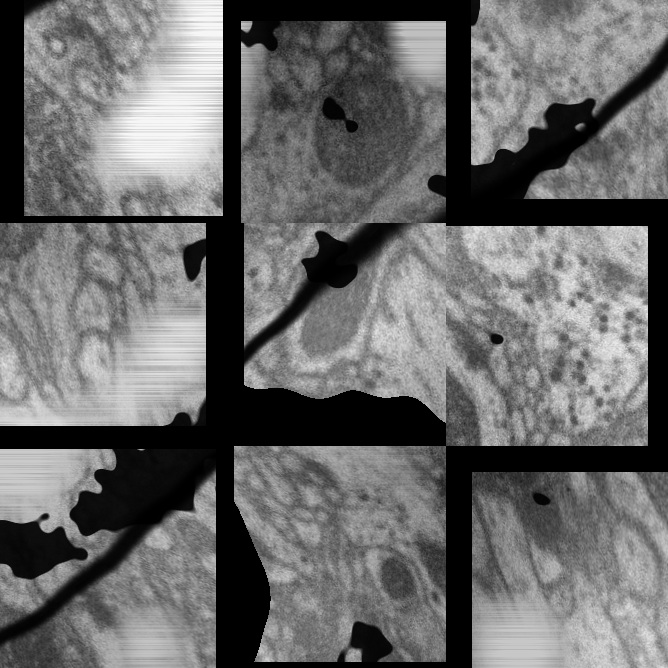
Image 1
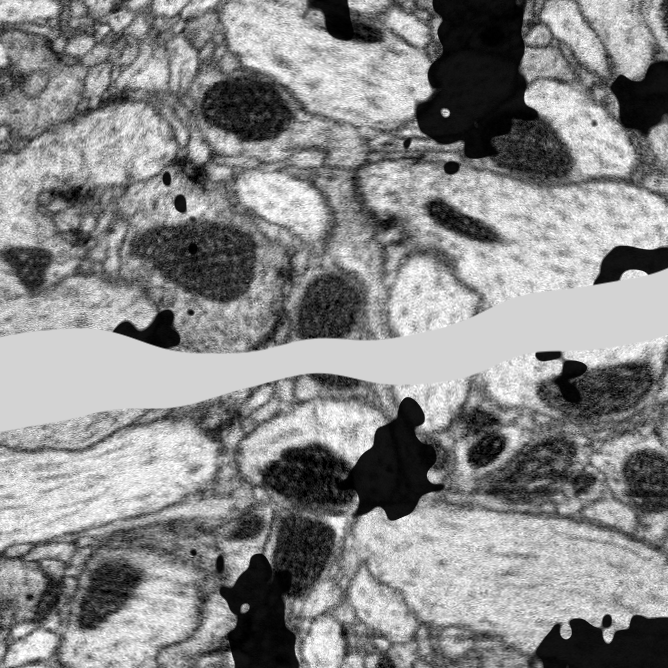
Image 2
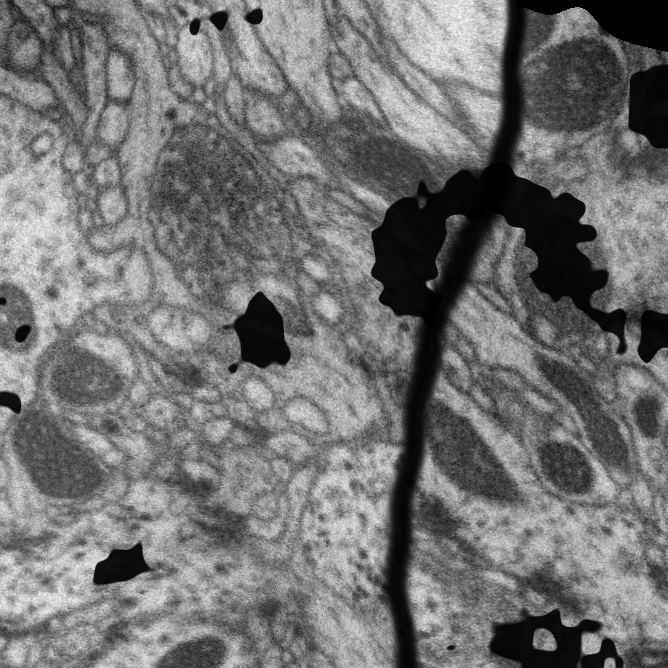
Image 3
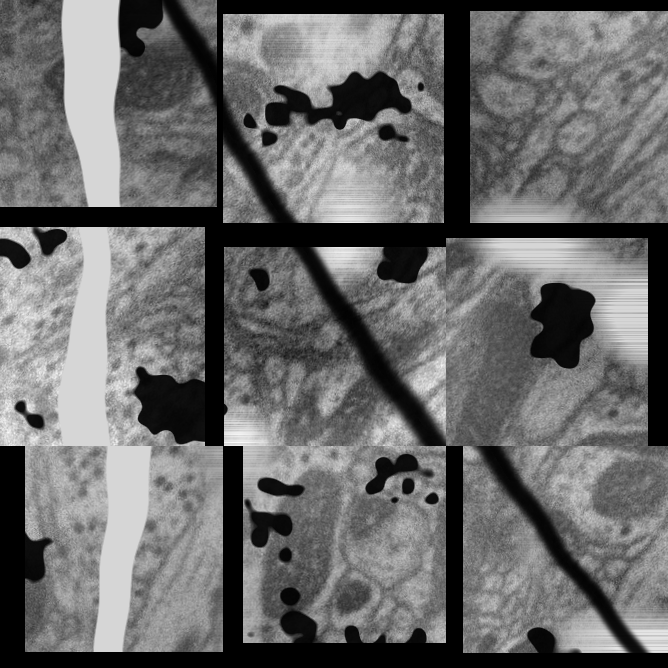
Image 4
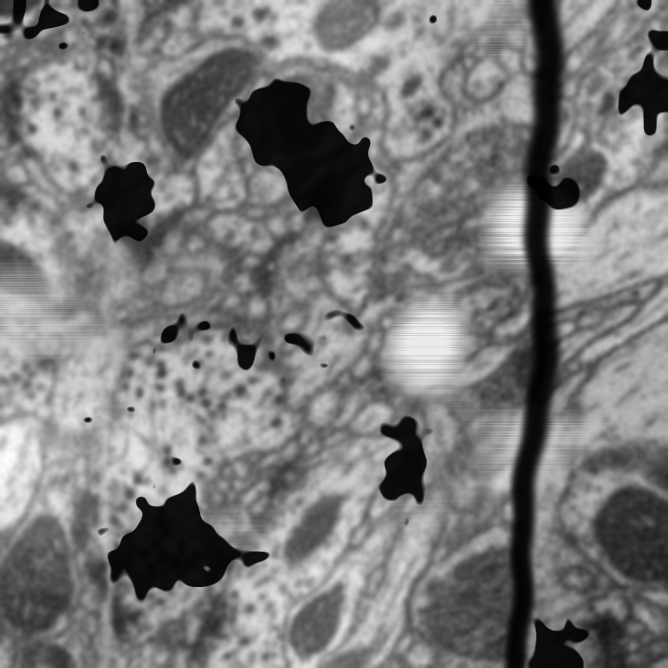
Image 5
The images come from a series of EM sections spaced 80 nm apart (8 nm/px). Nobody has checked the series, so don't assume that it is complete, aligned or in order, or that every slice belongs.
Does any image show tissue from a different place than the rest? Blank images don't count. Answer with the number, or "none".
2

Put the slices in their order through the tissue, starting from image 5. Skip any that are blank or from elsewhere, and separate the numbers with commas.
5, 3, 1, 4

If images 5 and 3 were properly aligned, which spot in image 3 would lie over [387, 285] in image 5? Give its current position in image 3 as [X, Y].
[288, 317]

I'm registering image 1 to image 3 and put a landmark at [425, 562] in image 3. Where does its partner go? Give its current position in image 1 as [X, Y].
[478, 295]

